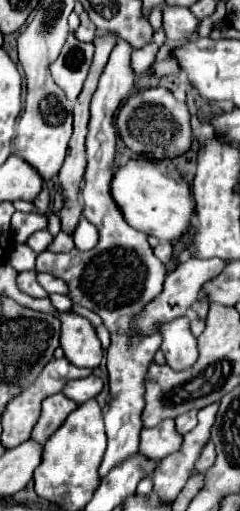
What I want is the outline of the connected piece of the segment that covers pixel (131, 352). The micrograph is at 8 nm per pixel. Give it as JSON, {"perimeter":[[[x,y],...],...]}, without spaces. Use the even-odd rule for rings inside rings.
{"perimeter":[[[119,38],[119,42],[115,44],[115,48],[109,56],[109,62],[107,62],[107,66],[105,66],[105,70],[99,78],[99,88],[97,88],[97,92],[93,94],[93,100],[91,100],[91,122],[89,122],[89,134],[87,134],[87,170],[85,170],[85,188],[81,190],[81,200],[83,200],[83,216],[99,228],[99,244],[89,252],[81,252],[81,250],[71,250],[71,252],[65,252],[65,254],[43,252],[43,254],[37,256],[37,270],[65,280],[67,286],[69,286],[67,296],[71,298],[71,302],[99,314],[101,320],[103,320],[103,326],[111,334],[111,346],[107,350],[109,402],[107,402],[107,412],[103,416],[105,418],[105,432],[107,432],[107,452],[105,452],[105,458],[103,458],[103,464],[101,464],[101,470],[99,470],[101,478],[105,478],[105,472],[109,472],[121,460],[139,452],[139,434],[143,430],[141,414],[143,414],[143,408],[145,408],[145,376],[147,376],[149,364],[153,362],[155,352],[159,350],[159,346],[163,342],[159,326],[151,334],[139,334],[133,328],[133,318],[137,314],[141,314],[145,310],[145,306],[161,294],[163,282],[165,282],[165,276],[167,276],[167,268],[155,258],[155,254],[153,254],[153,250],[147,242],[147,234],[141,234],[139,230],[133,230],[129,224],[125,224],[125,220],[121,218],[121,212],[117,210],[117,206],[113,206],[113,198],[109,198],[109,178],[113,176],[111,162],[113,162],[113,156],[115,156],[115,136],[117,136],[117,130],[115,130],[115,124],[113,124],[113,114],[123,104],[123,100],[131,94],[133,84],[135,84],[135,74],[133,74],[133,68],[131,68],[131,52],[133,52],[131,44],[125,42],[123,38]]]}

